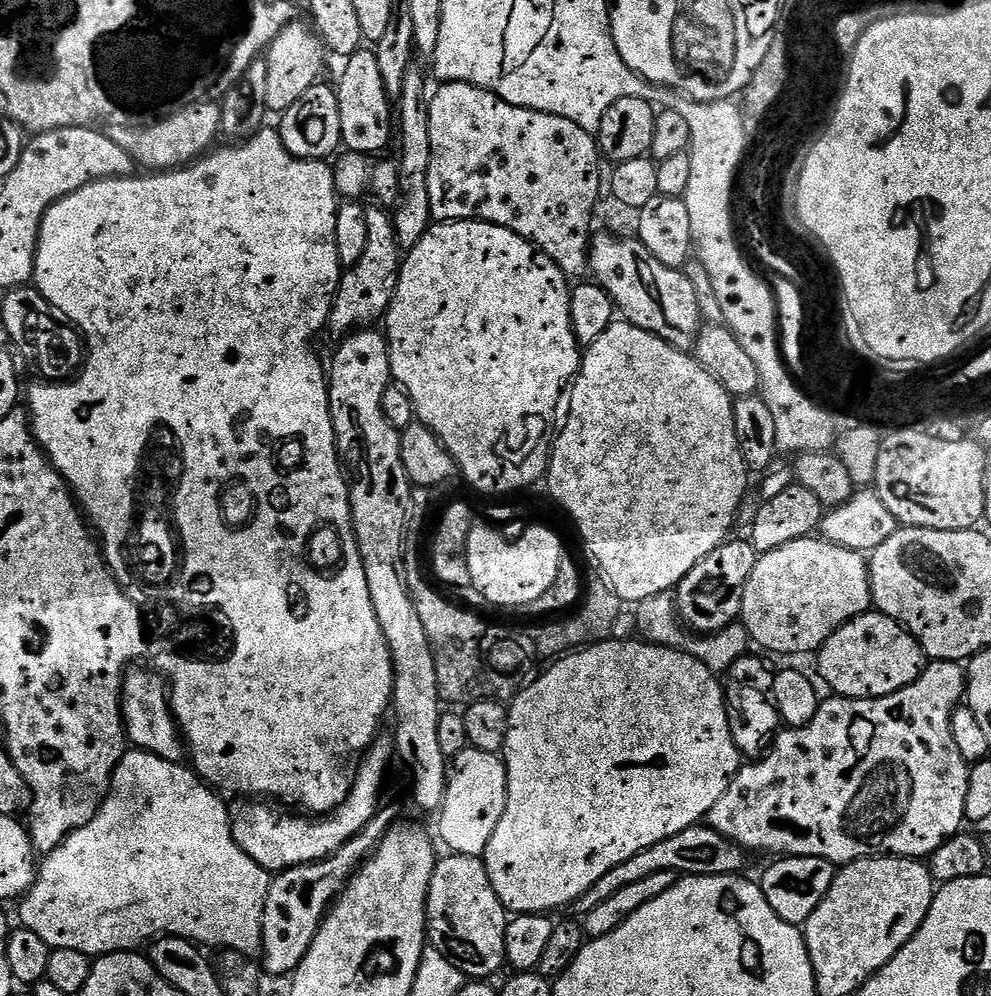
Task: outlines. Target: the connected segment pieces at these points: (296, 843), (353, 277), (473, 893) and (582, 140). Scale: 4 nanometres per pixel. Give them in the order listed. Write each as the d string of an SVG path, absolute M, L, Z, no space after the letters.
M377 739L368 749L363 757L364 765L354 772L354 783L347 798L333 812L313 818L268 802L240 802L237 808L233 807L232 833L238 846L242 846L242 850L246 850L246 854L250 854L250 858L254 858L254 862L258 862L258 866L265 868L269 874L279 874L287 868L313 864L332 856L346 841L357 836L382 807L380 791L384 788L384 775L392 760L394 764L393 741L384 739Z
M369 207L366 214L366 251L362 253L362 258L358 258L358 262L354 262L354 266L343 269L340 287L332 298L332 312L328 316L327 331L340 336L339 338L347 337L355 328L371 329L375 325L372 324L375 320L383 321L387 317L390 302L394 302L394 294L398 290L402 263L398 234L394 230L392 216L384 213L387 211L383 207L375 207Z
M448 854L437 859L436 869L428 891L428 931L427 939L431 947L445 956L468 978L492 978L496 971L505 967L504 935L510 919L504 903L498 898L488 877L488 867L478 856L457 856Z
M444 82L439 85L440 89L436 93L431 93L430 99L427 101L426 107L428 110L428 121L430 122L430 166L428 167L428 197L430 198L430 210L432 211L433 221L436 222L451 222L454 220L479 220L485 224L497 224L502 226L506 230L510 230L514 234L518 234L523 240L528 240L534 245L535 248L540 249L548 255L552 261L564 272L564 275L569 278L584 278L589 275L590 265L588 263L588 249L590 247L590 241L594 235L594 227L592 228L592 215L596 212L596 203L600 200L600 164L602 165L602 157L598 147L598 140L593 133L590 133L584 129L583 124L575 124L570 122L570 118L562 118L561 116L551 116L543 111L534 110L533 108L519 108L514 106L510 102L506 102L501 96L494 95L490 90L485 88L479 88L473 84L467 84L466 82Z

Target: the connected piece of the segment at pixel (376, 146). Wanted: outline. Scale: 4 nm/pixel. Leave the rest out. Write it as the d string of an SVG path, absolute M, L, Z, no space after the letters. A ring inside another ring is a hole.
M364 46L353 56L347 57L343 64L344 73L336 88L338 110L342 114L343 147L349 152L380 152L394 140L394 104L382 82L376 53L371 47Z

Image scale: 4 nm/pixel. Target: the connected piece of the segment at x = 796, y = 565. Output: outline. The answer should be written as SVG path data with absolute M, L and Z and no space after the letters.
M805 538L803 540L795 540L786 546L782 546L778 550L770 550L763 553L757 559L754 566L754 574L750 574L750 582L746 582L746 590L742 594L742 610L740 615L744 629L747 630L751 643L756 644L760 648L765 648L768 652L781 652L784 656L796 656L799 652L819 653L820 647L828 641L832 635L838 631L843 624L849 624L854 618L863 616L865 612L873 607L872 587L870 586L870 578L868 577L868 560L865 553L855 552L854 550L846 550L842 546L832 544L829 540L823 538Z

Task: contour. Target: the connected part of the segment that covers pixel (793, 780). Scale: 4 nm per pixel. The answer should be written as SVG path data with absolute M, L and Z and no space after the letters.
M933 660L925 667L924 671L920 673L919 678L915 680L910 686L906 686L902 690L898 690L889 696L883 696L877 700L846 700L842 696L833 695L832 700L825 699L821 703L818 714L814 714L814 718L806 726L801 728L785 727L771 741L770 747L766 754L762 755L755 762L748 762L741 767L737 772L736 777L730 782L730 786L726 790L726 794L722 794L722 798L718 798L718 802L714 806L714 810L710 810L706 817L707 827L714 829L716 832L722 834L726 838L730 838L735 844L740 845L741 848L752 852L773 852L773 857L783 858L786 856L817 856L818 858L826 858L830 863L843 866L845 864L853 864L855 860L866 860L874 856L902 856L905 858L927 858L932 855L934 850L938 850L938 846L942 846L951 836L957 835L961 831L960 828L966 824L966 817L964 811L966 810L966 790L968 789L968 769L969 765L958 762L956 755L956 747L952 741L952 715L954 710L961 707L962 701L966 696L966 668L963 663L954 660Z

